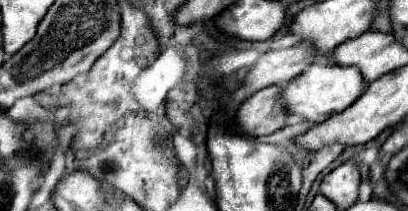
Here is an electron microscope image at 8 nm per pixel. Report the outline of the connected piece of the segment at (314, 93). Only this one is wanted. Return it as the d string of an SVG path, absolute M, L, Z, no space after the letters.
M314 63L284 87L282 101L290 113L304 115L308 121L314 123L322 123L334 113L348 109L364 93L364 89L366 89L366 81L362 81L362 73L358 67Z

